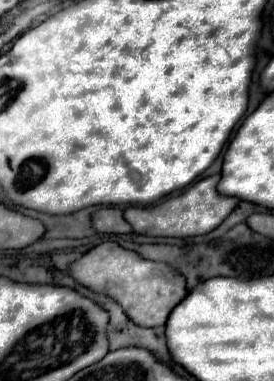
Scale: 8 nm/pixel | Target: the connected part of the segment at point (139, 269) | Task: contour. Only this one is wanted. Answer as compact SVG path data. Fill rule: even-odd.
M105 241L89 249L71 265L69 275L83 287L113 297L123 307L125 315L139 327L165 325L171 309L187 295L185 279L181 273L165 263L141 259L135 251L127 251L115 241Z

